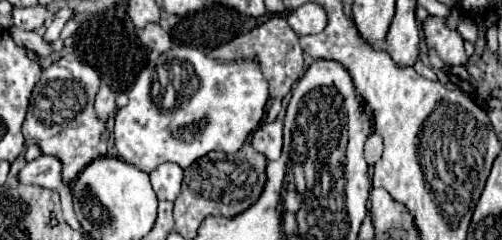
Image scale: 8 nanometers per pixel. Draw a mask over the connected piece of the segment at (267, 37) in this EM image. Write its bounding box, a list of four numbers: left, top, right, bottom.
[211,17,303,99]

